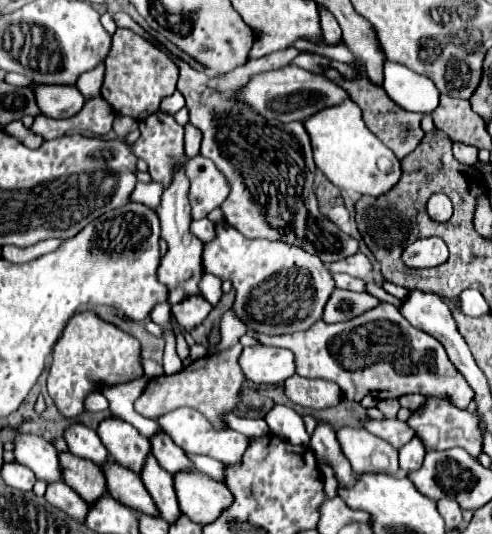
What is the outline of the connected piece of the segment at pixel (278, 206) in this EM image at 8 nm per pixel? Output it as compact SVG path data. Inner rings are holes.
M297 48L287 52L273 52L265 58L251 60L235 72L209 78L193 70L187 62L175 62L179 68L177 90L183 94L189 122L203 132L201 154L211 158L217 168L231 182L231 192L221 204L225 222L233 224L247 238L287 240L303 250L317 254L325 264L349 258L359 252L359 240L343 234L327 216L321 214L313 190L315 162L311 140L303 122L281 124L279 120L265 120L249 104L241 102L239 92L249 84L253 74L285 68L299 56Z

